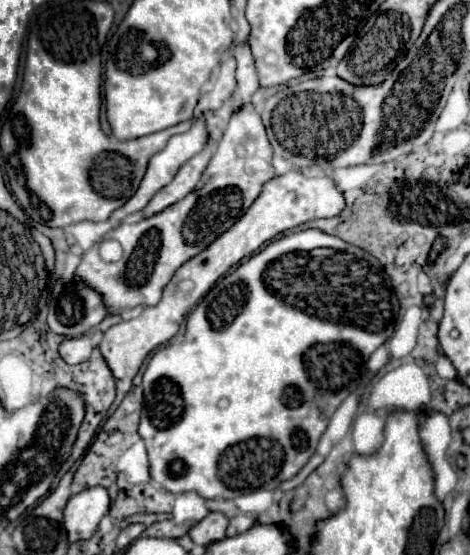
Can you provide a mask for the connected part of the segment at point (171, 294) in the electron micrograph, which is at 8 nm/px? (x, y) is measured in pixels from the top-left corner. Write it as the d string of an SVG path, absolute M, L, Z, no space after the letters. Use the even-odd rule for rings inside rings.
M289 171L285 175L275 175L273 179L269 179L263 185L263 191L259 193L259 197L247 209L247 213L243 213L243 217L231 229L227 229L227 233L219 235L207 249L203 249L203 253L197 253L195 257L191 257L191 261L185 261L175 271L173 279L165 287L163 297L157 305L145 307L139 317L121 321L105 331L99 343L99 349L117 379L117 399L115 399L113 409L121 403L121 399L131 389L131 381L137 375L145 357L159 345L167 343L179 331L179 325L185 321L189 311L197 305L201 297L207 295L207 291L215 285L215 281L221 275L225 275L243 257L253 255L263 243L275 239L277 235L293 227L299 227L311 219L335 217L343 209L345 209L345 197L337 189L335 181L327 175L307 177L301 171Z

